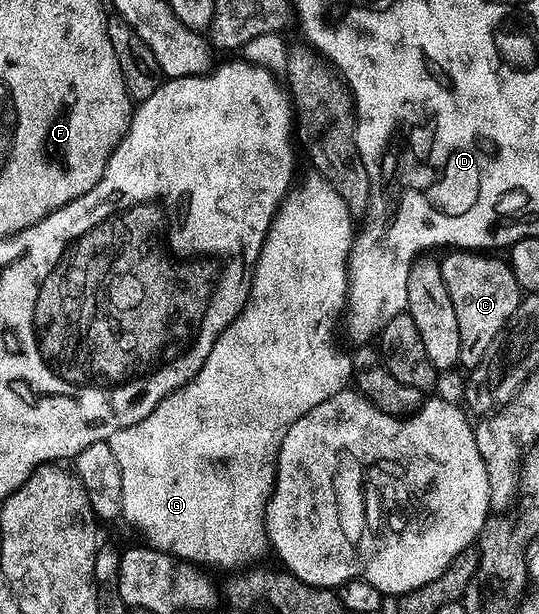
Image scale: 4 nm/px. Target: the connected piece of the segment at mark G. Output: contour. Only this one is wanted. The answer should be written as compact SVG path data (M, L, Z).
M310 175L303 182L296 184L294 188L288 192L287 196L279 203L278 209L275 211L275 218L271 221L271 226L267 232L267 237L263 240L263 246L259 252L259 258L255 260L253 272L249 277L249 292L247 294L247 302L242 311L237 315L237 319L233 319L233 323L229 323L229 327L225 327L225 331L213 343L213 351L209 351L209 359L205 359L205 363L201 367L201 371L197 371L197 375L193 375L193 379L185 382L180 389L174 389L165 399L161 399L157 403L157 407L153 407L153 411L149 415L145 415L145 419L141 419L141 423L137 423L133 427L125 427L118 429L111 436L111 446L113 447L113 455L117 455L117 467L121 467L121 499L123 500L122 520L128 521L141 536L144 537L146 544L152 549L159 549L163 553L169 553L172 557L194 563L200 567L208 567L207 565L216 565L219 569L231 569L230 571L239 571L244 567L254 566L263 557L263 552L268 552L269 542L267 539L267 505L271 501L271 494L275 492L275 465L279 461L279 448L285 439L285 435L289 431L289 427L293 427L293 423L297 423L297 419L301 419L301 415L305 415L309 411L313 411L313 407L317 407L317 403L325 403L325 399L329 399L333 395L337 395L342 389L348 388L351 377L351 361L345 354L341 353L331 342L331 320L335 317L335 312L344 308L347 300L347 260L351 254L351 243L353 240L353 225L351 229L351 220L353 214L349 207L345 207L345 199L341 199L341 195L337 195L337 191L324 179L318 175Z

